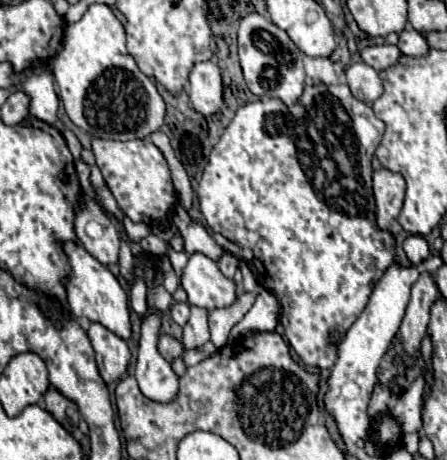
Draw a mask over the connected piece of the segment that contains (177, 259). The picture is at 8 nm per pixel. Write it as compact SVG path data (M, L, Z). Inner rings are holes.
M169 249L167 255L169 255L171 263L173 263L173 269L175 269L177 277L181 277L181 275L183 275L183 269L185 269L185 265L187 265L187 255L177 253L177 251L173 251L173 249Z

